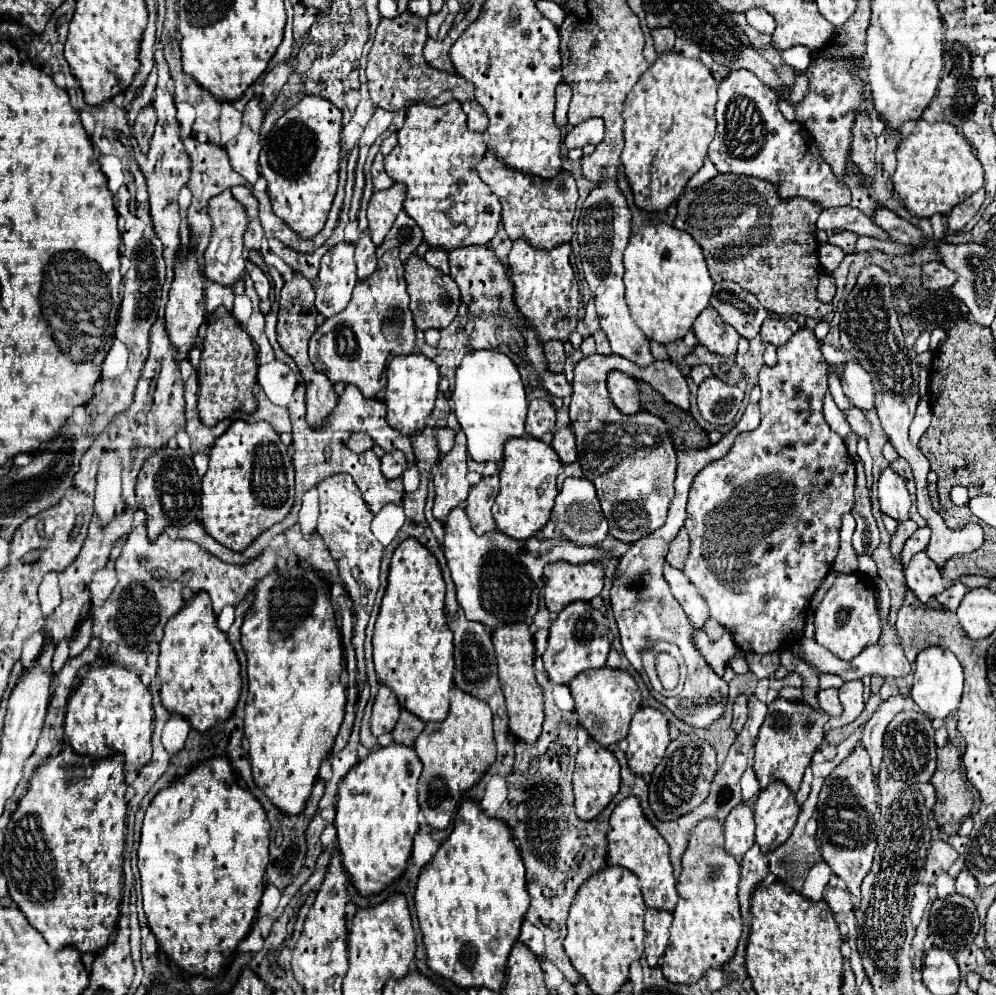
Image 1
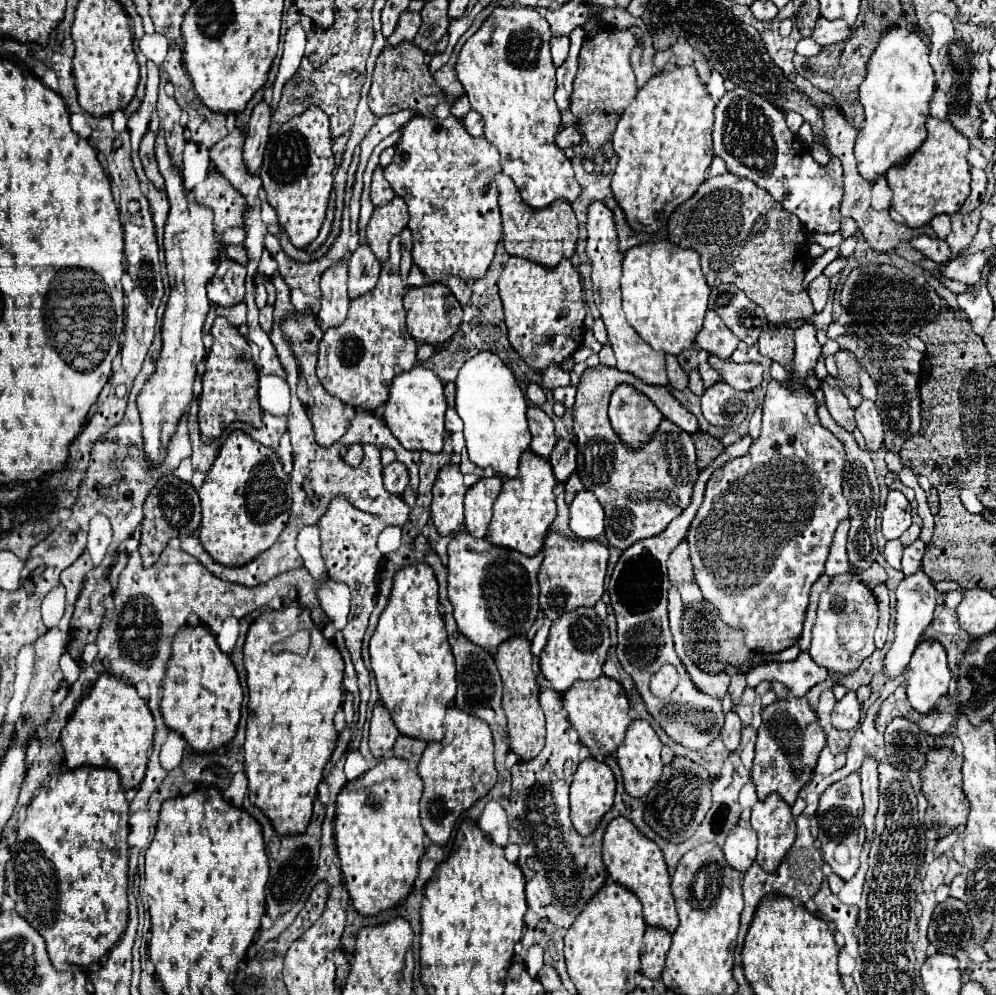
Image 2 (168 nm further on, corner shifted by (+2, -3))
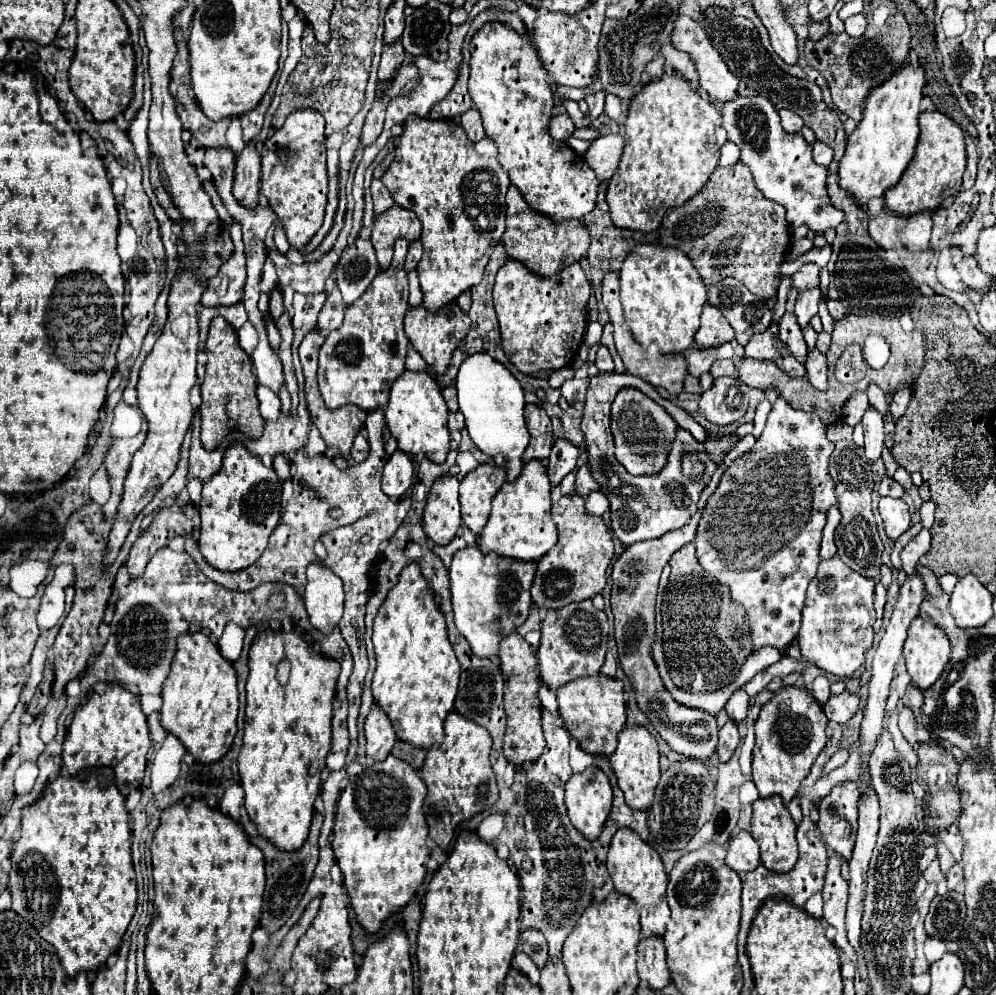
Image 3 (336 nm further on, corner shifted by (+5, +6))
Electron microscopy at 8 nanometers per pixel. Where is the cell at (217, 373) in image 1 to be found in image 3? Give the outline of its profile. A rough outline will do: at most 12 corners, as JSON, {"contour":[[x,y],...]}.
{"contour":[[214,317],[202,379],[202,445],[260,437],[256,377],[236,331]]}

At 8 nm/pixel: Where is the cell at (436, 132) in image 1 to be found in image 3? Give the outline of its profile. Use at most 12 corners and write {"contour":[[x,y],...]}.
{"contour":[[408,117],[382,177],[422,223],[430,311],[482,281],[508,173],[490,137]]}

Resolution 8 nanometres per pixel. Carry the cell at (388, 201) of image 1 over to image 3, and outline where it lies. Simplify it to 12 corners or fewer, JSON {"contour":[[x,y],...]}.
{"contour":[[400,205],[374,219],[370,241],[382,269],[398,237],[412,241],[420,221]]}

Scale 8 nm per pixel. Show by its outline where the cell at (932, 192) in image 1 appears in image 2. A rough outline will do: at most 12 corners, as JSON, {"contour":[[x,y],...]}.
{"contour":[[949,120],[887,172],[891,208],[919,228],[969,196],[969,140]]}

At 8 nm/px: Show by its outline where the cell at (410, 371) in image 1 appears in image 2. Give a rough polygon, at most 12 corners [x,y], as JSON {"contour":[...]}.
{"contour":[[421,364],[393,378],[383,420],[403,448],[439,454],[443,382]]}

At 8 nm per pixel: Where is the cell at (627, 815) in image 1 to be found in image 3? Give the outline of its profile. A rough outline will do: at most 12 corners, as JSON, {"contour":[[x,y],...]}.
{"contour":[[622,827],[608,849],[618,893],[634,899],[642,937],[670,921],[658,851]]}

